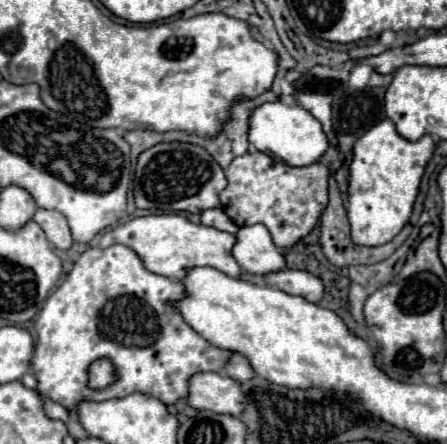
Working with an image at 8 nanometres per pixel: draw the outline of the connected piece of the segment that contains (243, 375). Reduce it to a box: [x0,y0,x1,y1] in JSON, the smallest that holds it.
[224,353,256,383]

